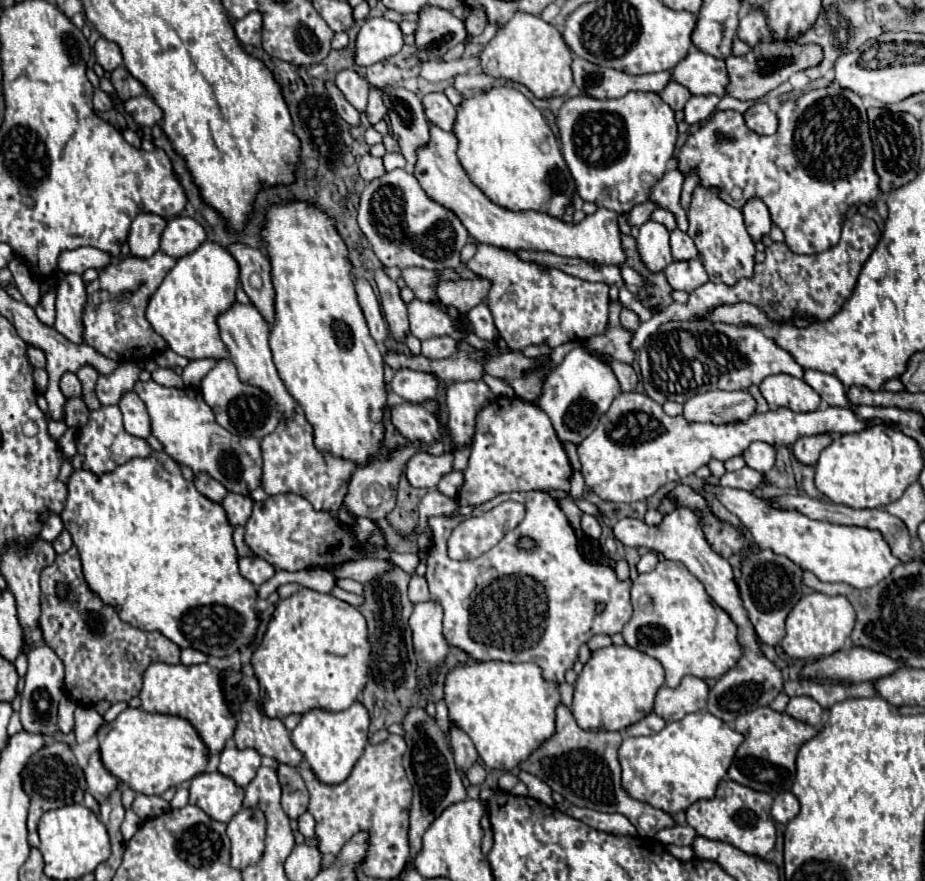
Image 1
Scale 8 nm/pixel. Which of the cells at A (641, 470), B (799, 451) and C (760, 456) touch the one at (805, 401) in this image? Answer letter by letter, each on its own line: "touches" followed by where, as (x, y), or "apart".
A: touches (795, 411)
B: apart
C: apart

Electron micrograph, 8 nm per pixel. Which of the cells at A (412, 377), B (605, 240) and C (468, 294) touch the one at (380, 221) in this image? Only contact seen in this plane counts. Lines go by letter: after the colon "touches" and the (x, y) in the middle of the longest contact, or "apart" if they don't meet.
A: apart
B: touches (441, 205)
C: touches (469, 279)

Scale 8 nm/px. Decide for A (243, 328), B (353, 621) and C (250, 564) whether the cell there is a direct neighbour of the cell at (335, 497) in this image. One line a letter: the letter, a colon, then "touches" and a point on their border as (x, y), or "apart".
A: touches (292, 416)
B: apart
C: apart

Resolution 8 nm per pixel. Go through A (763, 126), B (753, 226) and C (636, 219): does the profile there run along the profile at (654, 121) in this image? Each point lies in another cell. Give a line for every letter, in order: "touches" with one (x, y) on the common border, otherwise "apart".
A: apart
B: apart
C: touches (636, 205)

